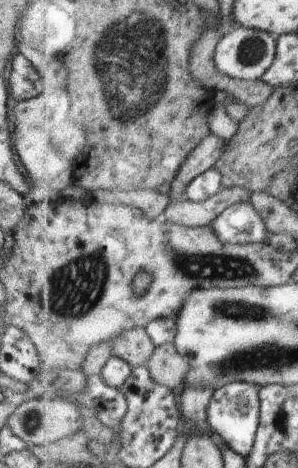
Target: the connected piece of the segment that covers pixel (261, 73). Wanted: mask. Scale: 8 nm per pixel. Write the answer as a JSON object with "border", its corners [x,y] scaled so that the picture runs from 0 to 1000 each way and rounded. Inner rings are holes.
{"border":[[[805,56],[762,71],[732,94],[721,124],[728,141],[762,162],[859,173],[886,169],[930,120],[933,77],[903,66]]]}

